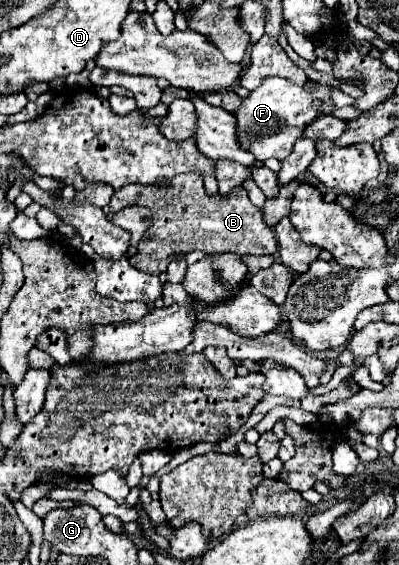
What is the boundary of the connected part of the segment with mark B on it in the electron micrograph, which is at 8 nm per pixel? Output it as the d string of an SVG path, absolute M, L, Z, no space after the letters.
M184 173L182 177L174 177L174 185L166 185L162 189L160 185L128 185L126 189L120 189L114 193L110 201L110 211L120 211L126 205L144 205L150 211L154 211L152 225L148 233L144 233L144 239L138 245L138 253L130 257L130 265L134 265L140 271L160 275L162 267L168 263L168 259L176 253L190 253L190 251L204 251L204 253L238 253L238 255L274 255L278 251L278 241L274 235L274 229L266 225L264 213L260 207L252 205L248 199L246 189L234 189L234 193L228 197L228 201L222 201L220 195L210 197L204 191L202 177L196 173Z

